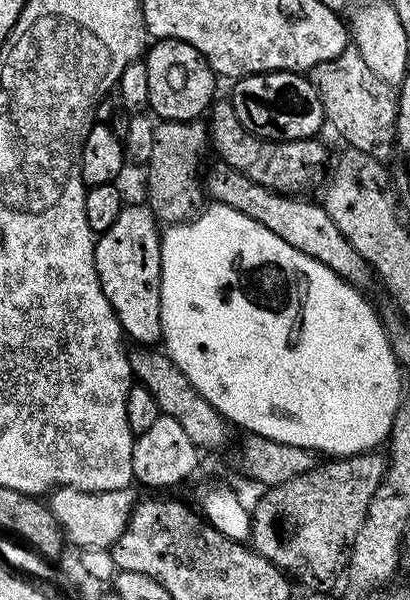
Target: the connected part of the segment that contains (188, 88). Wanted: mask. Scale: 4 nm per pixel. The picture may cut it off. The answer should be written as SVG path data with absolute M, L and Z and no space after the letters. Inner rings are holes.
M159 39L154 44L147 57L145 53L149 89L147 103L150 112L159 121L194 121L202 118L217 97L217 75L211 70L210 63L184 41Z

